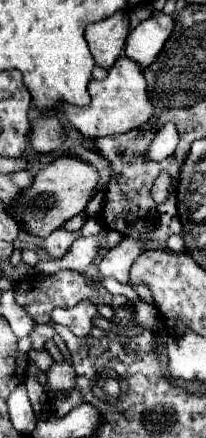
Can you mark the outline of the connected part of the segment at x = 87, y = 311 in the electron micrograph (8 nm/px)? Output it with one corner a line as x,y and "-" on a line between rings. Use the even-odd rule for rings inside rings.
82,301
78,305
78,309
74,309
72,313
78,313
78,335
90,333
90,329
94,327
92,325
92,317
98,313
96,305
90,305
90,301

